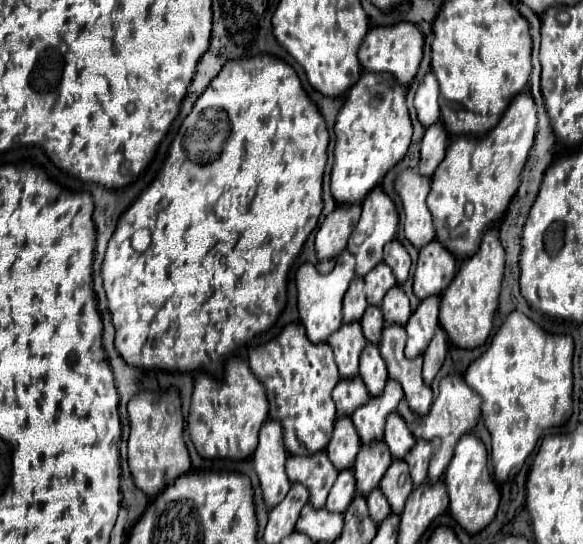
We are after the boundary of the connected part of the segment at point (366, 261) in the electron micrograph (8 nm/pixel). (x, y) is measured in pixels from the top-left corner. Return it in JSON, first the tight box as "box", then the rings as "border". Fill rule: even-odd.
{"box":[347,187,399,277],"border":[[[375,187],[367,199],[363,201],[363,213],[361,213],[361,219],[349,239],[349,245],[347,245],[347,251],[355,257],[355,263],[357,263],[357,277],[365,277],[375,265],[379,265],[383,261],[383,247],[385,243],[393,241],[395,233],[397,233],[397,223],[399,223],[399,213],[397,213],[397,207],[393,203],[393,199],[389,195],[383,193],[381,187]],[[361,233],[363,235],[363,241],[361,243],[355,243],[353,237]]]}

